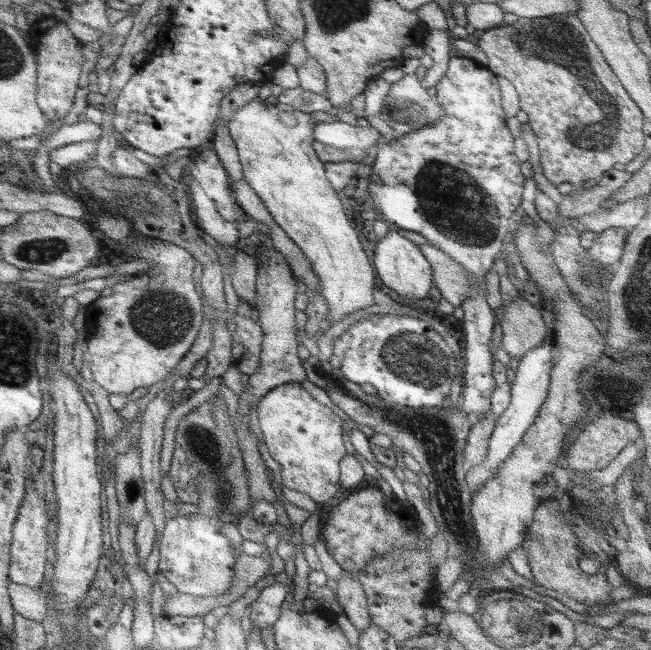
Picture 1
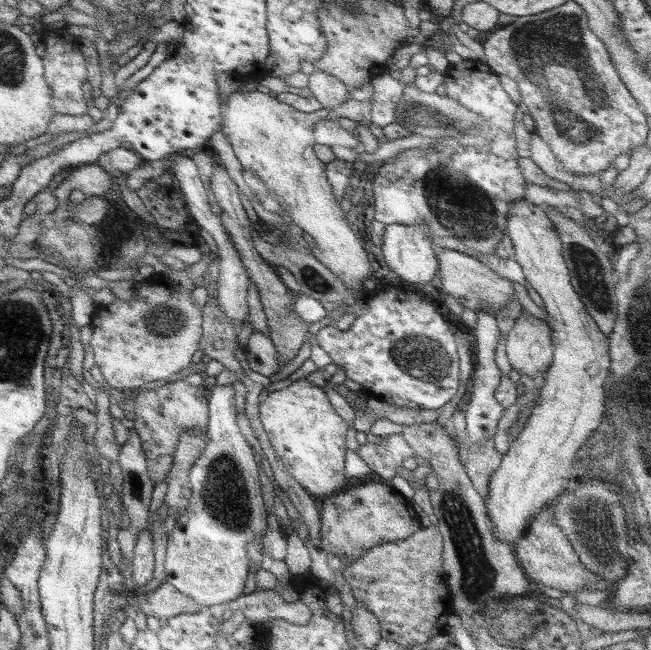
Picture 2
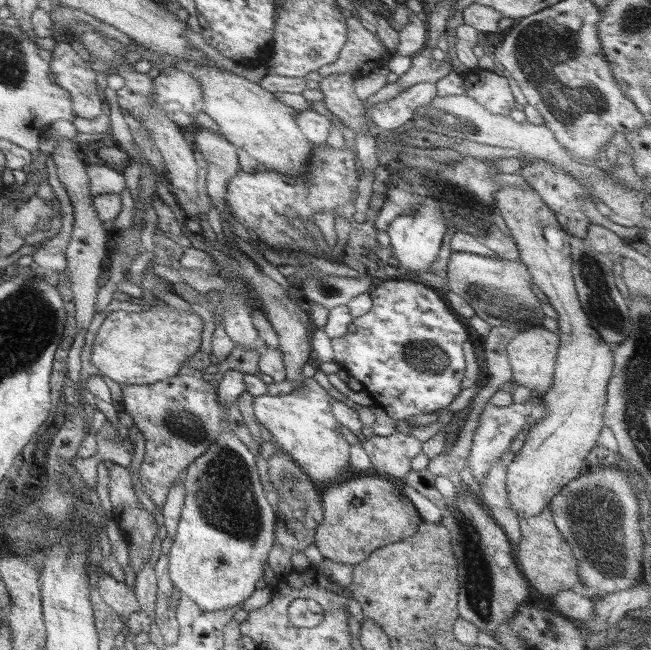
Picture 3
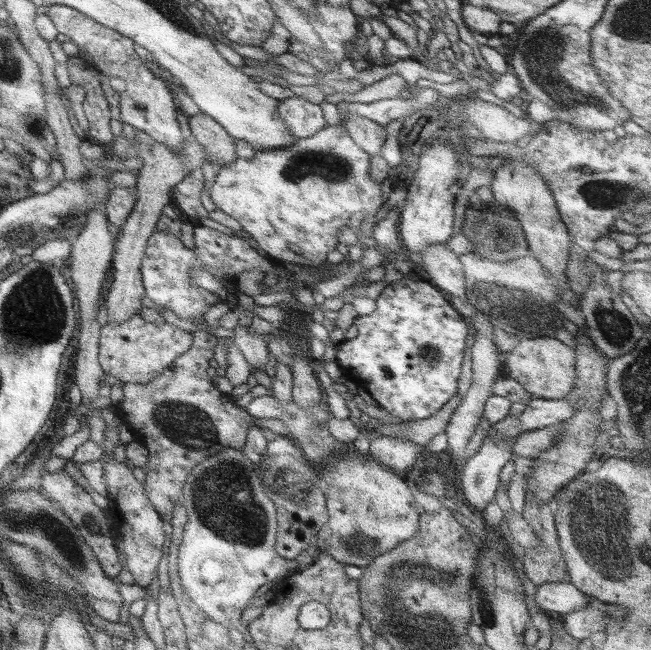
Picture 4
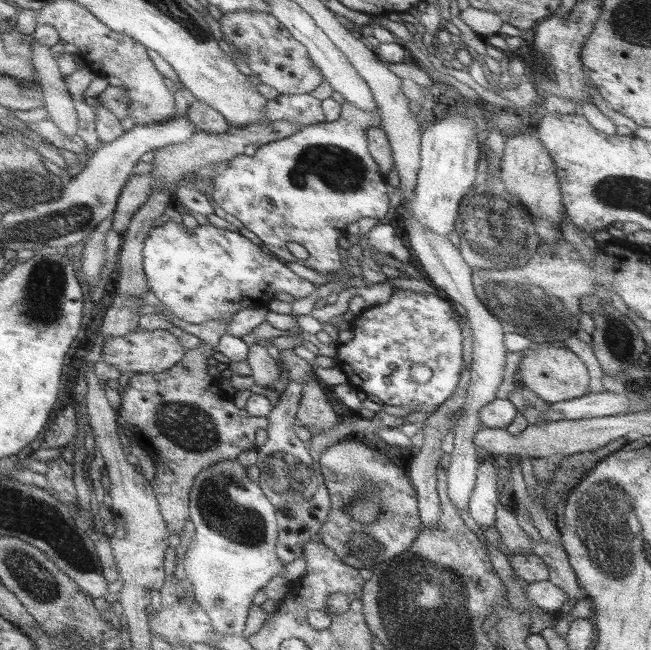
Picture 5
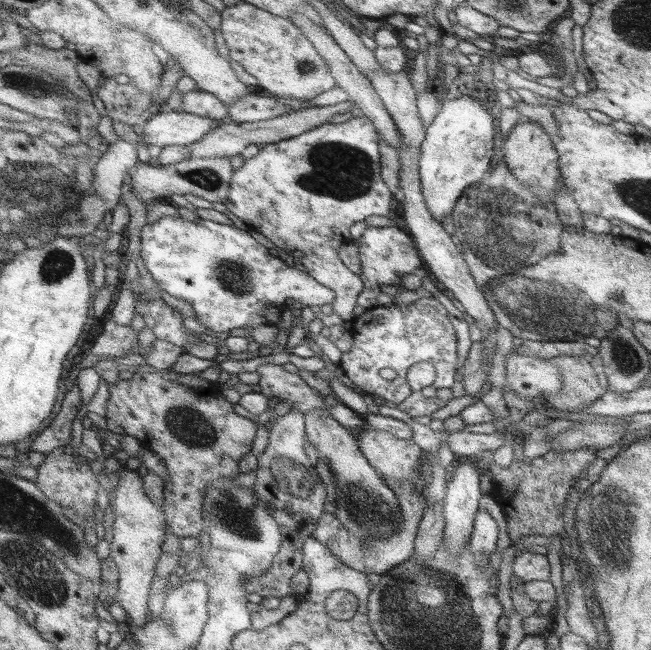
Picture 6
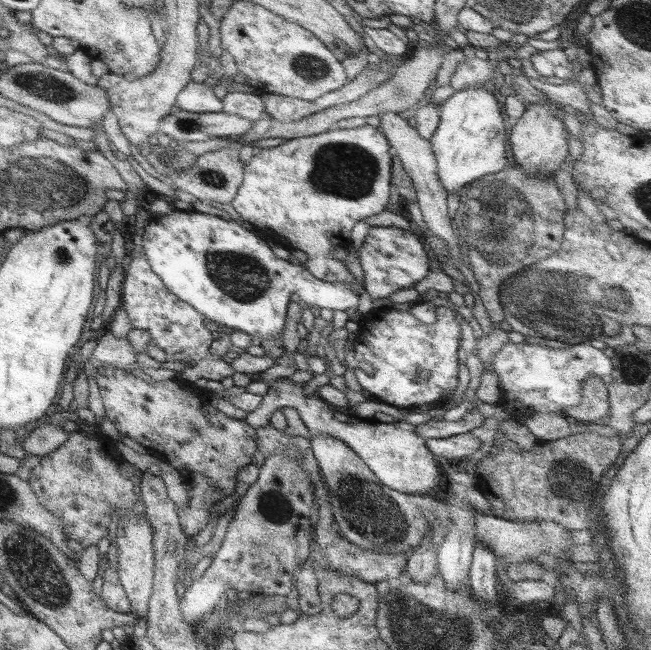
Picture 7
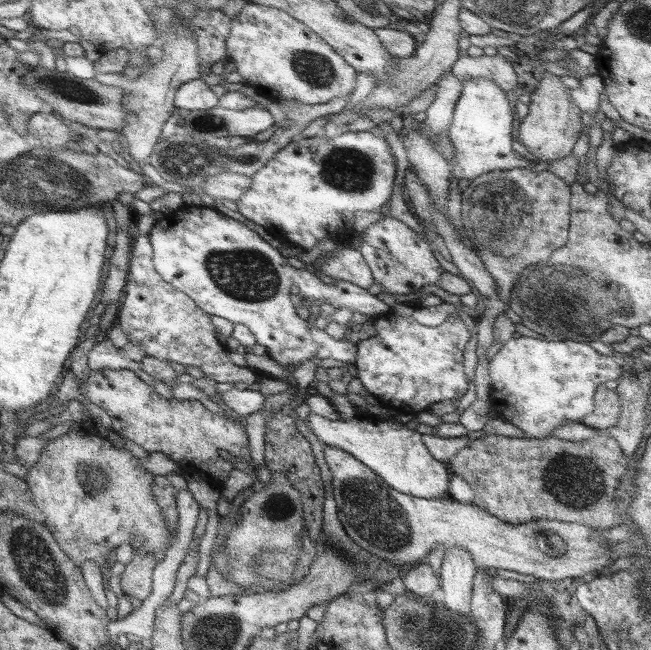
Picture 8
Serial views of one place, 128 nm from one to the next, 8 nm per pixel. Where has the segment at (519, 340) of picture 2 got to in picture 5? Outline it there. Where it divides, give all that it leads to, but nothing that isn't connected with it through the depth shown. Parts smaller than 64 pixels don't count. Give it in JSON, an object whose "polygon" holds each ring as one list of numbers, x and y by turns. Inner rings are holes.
{"polygon":[[533,347,525,349,521,356,515,380,532,395,541,398,547,405,577,399,589,393,589,376,583,362,567,348]]}

